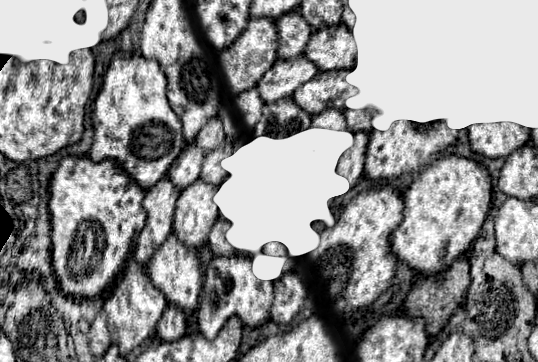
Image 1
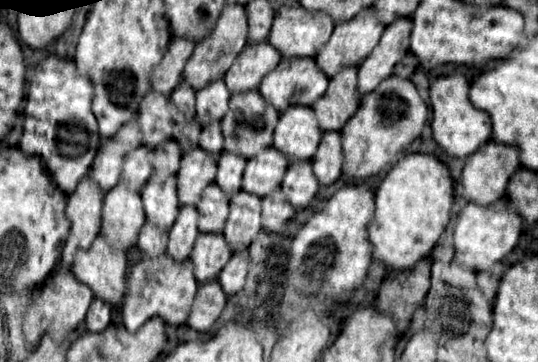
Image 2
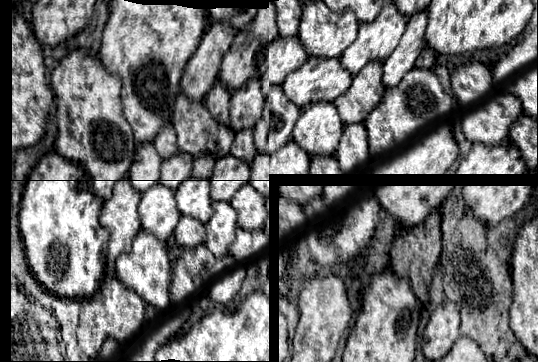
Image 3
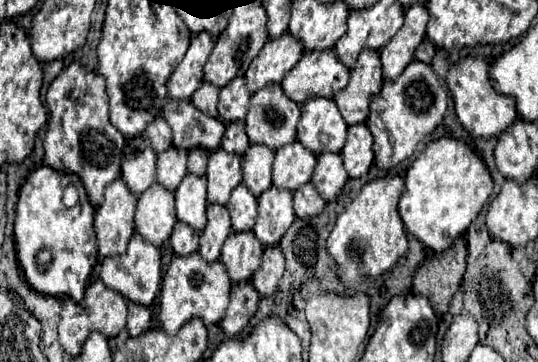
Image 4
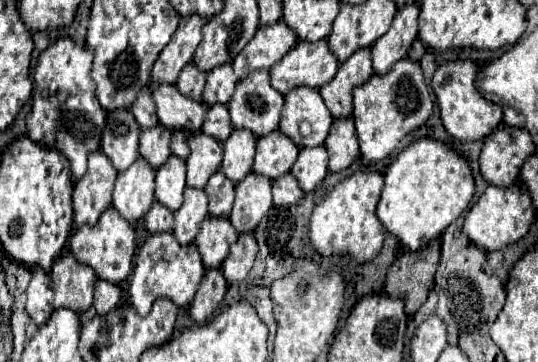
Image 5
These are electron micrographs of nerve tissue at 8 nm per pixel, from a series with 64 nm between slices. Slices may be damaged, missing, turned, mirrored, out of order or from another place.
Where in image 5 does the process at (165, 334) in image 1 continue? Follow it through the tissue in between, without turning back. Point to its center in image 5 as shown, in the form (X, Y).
(107, 295)

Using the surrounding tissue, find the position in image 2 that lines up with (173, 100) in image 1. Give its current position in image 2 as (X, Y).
(95, 105)

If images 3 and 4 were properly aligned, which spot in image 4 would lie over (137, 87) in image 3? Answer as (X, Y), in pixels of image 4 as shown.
(126, 97)

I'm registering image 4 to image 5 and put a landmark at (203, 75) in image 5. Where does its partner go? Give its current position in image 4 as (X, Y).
(217, 89)

